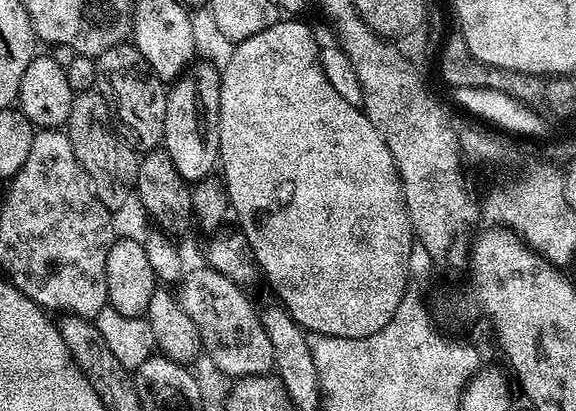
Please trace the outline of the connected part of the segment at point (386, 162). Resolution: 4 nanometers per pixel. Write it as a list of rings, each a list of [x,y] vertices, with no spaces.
[[[284,17],[280,22],[270,25],[270,29],[262,29],[262,33],[254,33],[254,37],[246,37],[246,41],[235,44],[231,48],[232,56],[228,59],[228,64],[222,67],[220,71],[220,120],[218,121],[218,133],[220,134],[220,157],[218,160],[219,170],[222,172],[222,178],[226,189],[228,190],[228,202],[230,204],[231,214],[236,215],[239,230],[244,232],[246,241],[250,245],[252,255],[256,259],[256,266],[268,278],[268,283],[272,286],[272,291],[277,295],[282,307],[287,311],[288,315],[297,323],[305,332],[314,335],[329,335],[330,337],[370,337],[370,333],[378,333],[378,329],[382,329],[382,325],[386,325],[386,321],[390,321],[390,317],[394,317],[394,309],[398,309],[398,305],[402,301],[402,297],[407,293],[410,280],[408,280],[408,266],[412,263],[412,247],[414,248],[414,236],[412,233],[412,222],[408,216],[406,209],[406,201],[402,193],[402,185],[398,177],[398,169],[394,165],[394,157],[390,157],[390,149],[386,149],[386,141],[382,141],[382,133],[378,133],[378,129],[374,129],[374,125],[364,116],[360,107],[350,105],[350,101],[345,101],[338,92],[330,86],[330,81],[326,81],[326,73],[322,73],[322,65],[320,64],[320,48],[321,44],[316,43],[316,35],[304,23],[299,23],[299,18]]]

